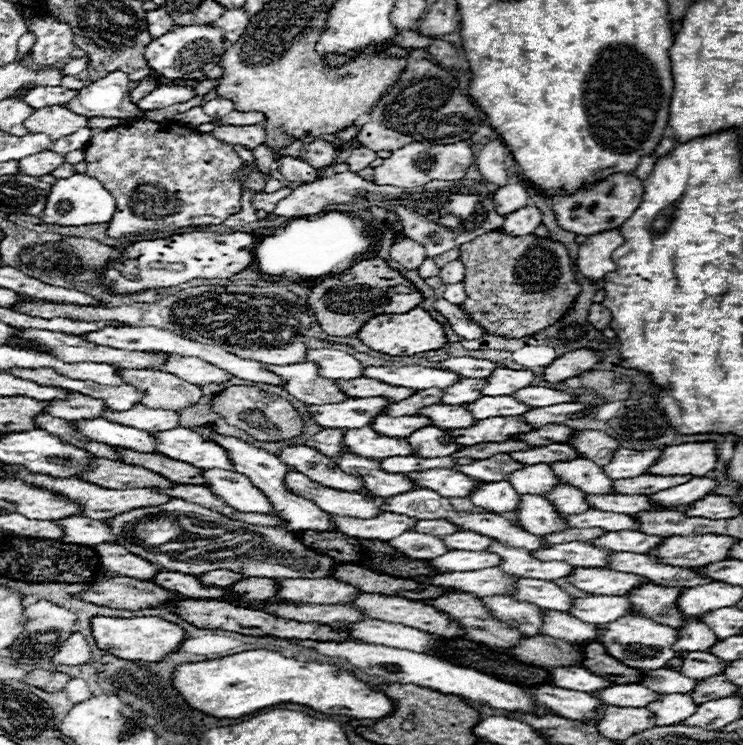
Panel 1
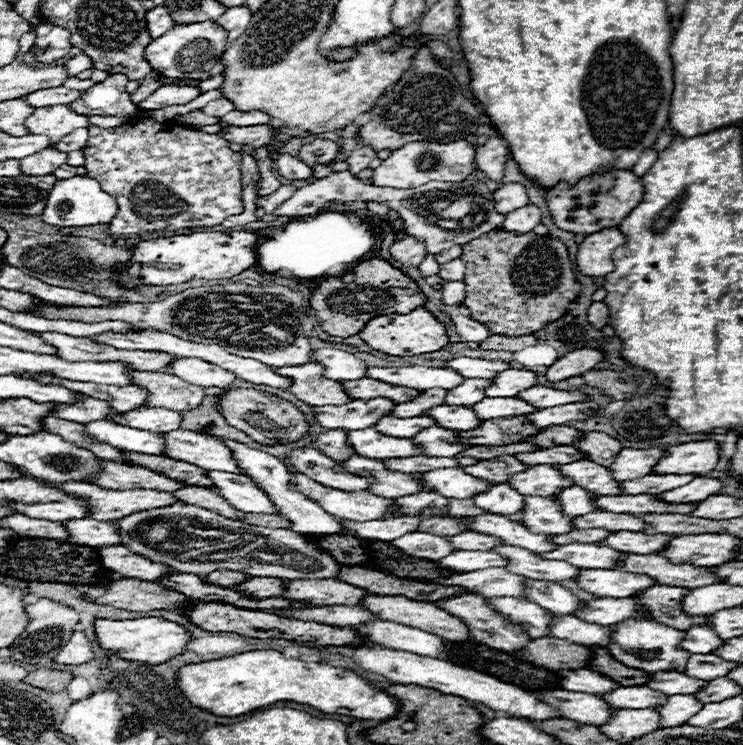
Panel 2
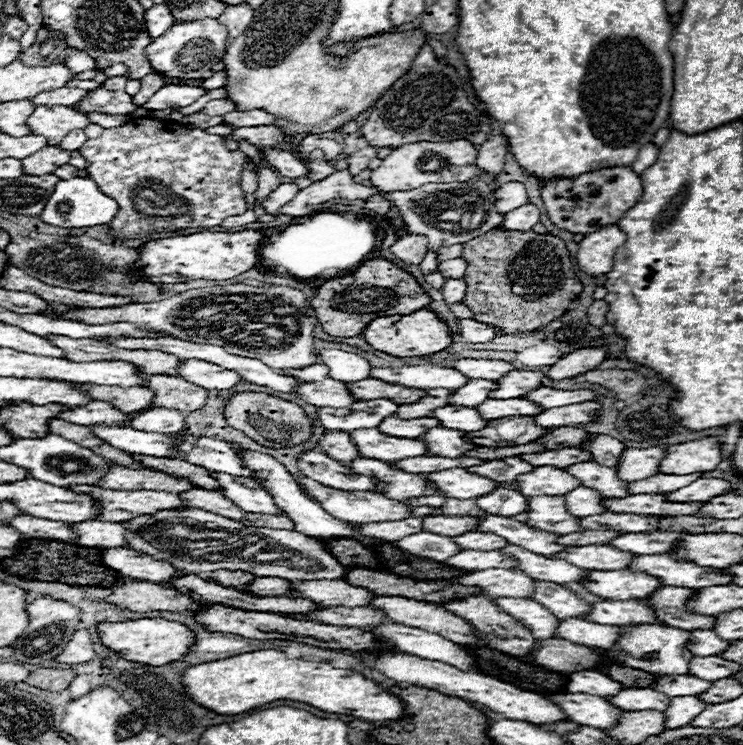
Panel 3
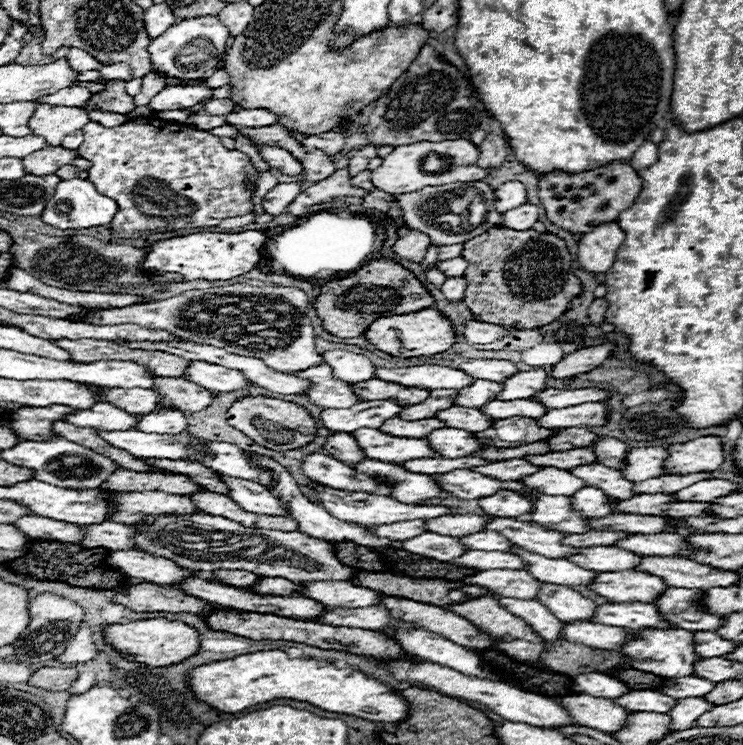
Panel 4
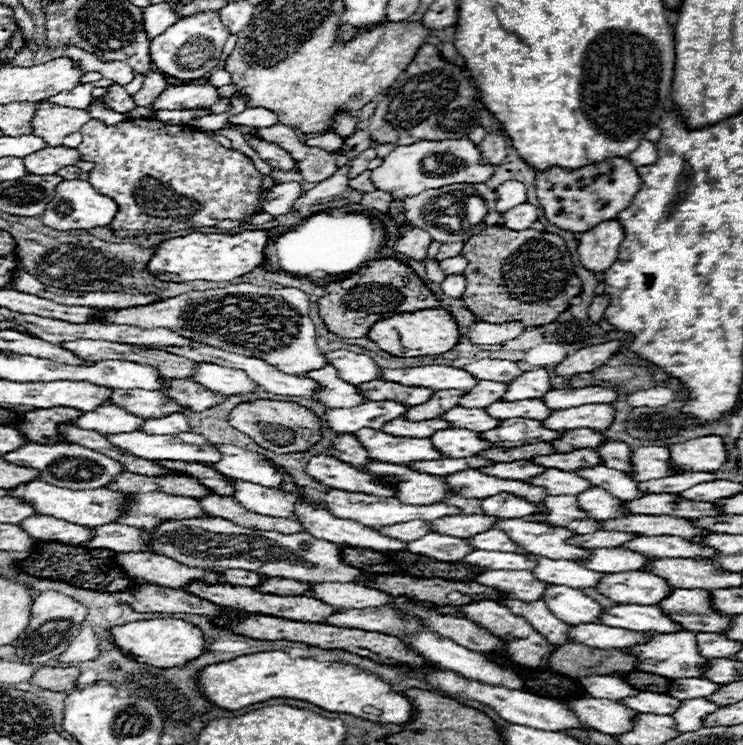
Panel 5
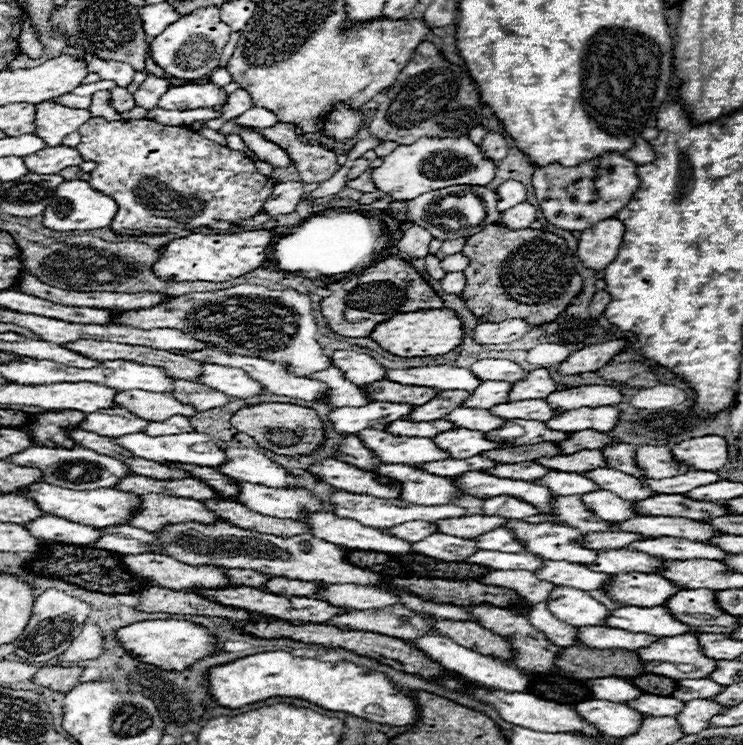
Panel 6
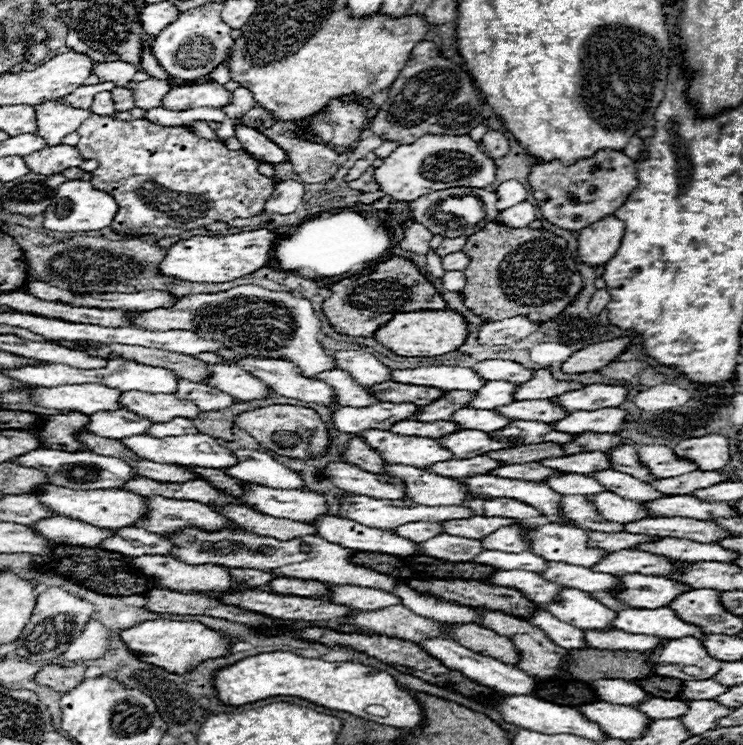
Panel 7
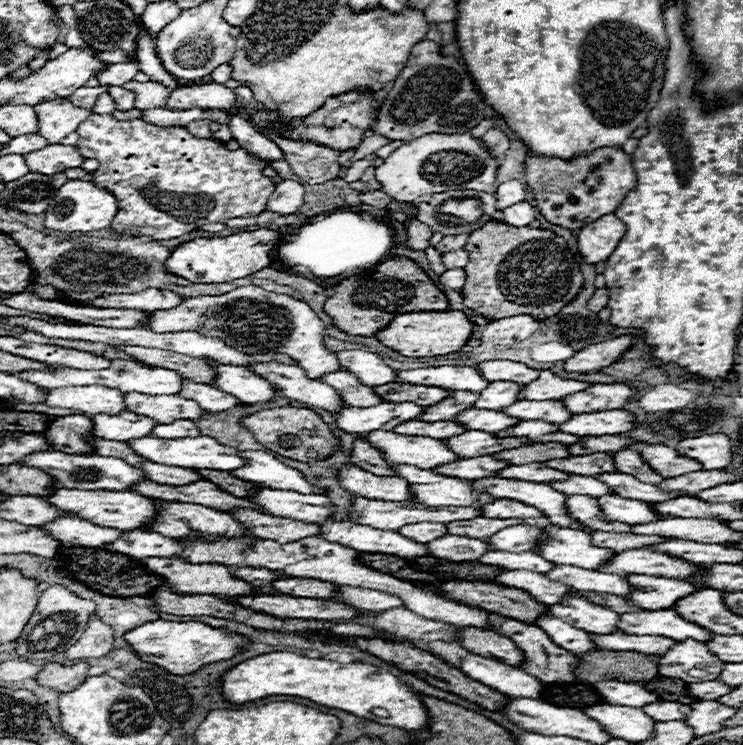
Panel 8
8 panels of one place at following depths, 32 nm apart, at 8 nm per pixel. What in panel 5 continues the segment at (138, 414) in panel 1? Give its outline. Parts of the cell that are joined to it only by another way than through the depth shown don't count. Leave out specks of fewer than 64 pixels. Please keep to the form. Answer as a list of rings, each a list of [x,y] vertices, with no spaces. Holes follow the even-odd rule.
[[[170,414],[168,418],[160,418],[160,420],[152,420],[152,418],[144,420],[146,434],[180,434],[184,430],[192,430],[184,414]]]

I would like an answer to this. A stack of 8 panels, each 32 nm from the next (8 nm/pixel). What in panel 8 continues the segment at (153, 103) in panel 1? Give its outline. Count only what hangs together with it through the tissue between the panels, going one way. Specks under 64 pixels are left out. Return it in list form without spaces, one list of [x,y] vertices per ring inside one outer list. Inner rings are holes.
[[[198,84],[182,86],[180,90],[170,92],[168,108],[170,110],[188,110],[188,108],[218,108],[230,110],[236,108],[236,92],[222,84]]]

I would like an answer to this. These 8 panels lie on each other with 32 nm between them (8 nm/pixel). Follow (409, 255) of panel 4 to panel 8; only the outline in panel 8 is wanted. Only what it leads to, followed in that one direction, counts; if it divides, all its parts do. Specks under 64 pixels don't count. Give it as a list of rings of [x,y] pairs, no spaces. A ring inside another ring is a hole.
[[[412,218],[410,226],[408,226],[408,242],[406,244],[414,250],[426,250],[430,246],[430,238],[432,238],[430,226],[420,222],[418,218]]]

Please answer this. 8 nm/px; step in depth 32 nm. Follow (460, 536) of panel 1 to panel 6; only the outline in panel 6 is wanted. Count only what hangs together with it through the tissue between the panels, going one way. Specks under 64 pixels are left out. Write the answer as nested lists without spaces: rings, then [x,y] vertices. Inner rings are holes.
[[[498,528],[488,534],[482,534],[476,542],[480,542],[484,550],[526,550],[526,546],[516,540],[512,530],[508,528]]]

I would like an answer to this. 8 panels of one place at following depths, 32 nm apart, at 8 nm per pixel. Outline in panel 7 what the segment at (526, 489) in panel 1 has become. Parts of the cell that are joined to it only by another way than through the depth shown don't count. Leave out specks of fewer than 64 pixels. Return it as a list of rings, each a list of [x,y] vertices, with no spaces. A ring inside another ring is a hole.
[[[564,474],[560,478],[548,478],[548,486],[560,494],[598,494],[604,492],[606,488],[596,482],[590,476],[580,476],[580,474]]]

